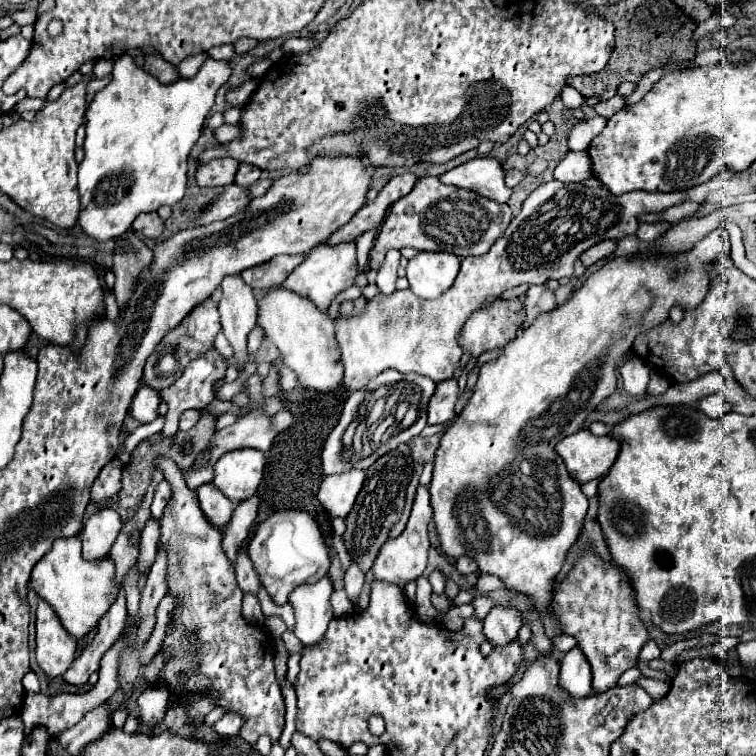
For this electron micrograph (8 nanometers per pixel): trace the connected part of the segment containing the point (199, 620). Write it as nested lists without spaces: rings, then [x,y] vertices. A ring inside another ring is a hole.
[[[169,457],[155,459],[155,471],[161,471],[165,481],[171,485],[173,497],[167,503],[167,509],[161,517],[163,521],[163,537],[159,545],[167,545],[171,549],[171,577],[169,577],[169,593],[183,601],[183,609],[179,609],[179,625],[171,629],[171,637],[163,643],[159,657],[151,665],[147,665],[143,679],[151,685],[157,685],[159,679],[165,679],[167,687],[175,693],[207,693],[217,701],[217,705],[229,707],[243,715],[245,725],[241,729],[241,737],[247,743],[255,743],[261,735],[269,735],[273,741],[281,737],[285,725],[285,703],[281,689],[275,679],[273,667],[273,647],[265,641],[265,629],[253,627],[241,617],[241,599],[243,591],[235,581],[233,565],[227,561],[221,551],[221,533],[207,521],[203,515],[197,493],[187,487],[183,471]]]

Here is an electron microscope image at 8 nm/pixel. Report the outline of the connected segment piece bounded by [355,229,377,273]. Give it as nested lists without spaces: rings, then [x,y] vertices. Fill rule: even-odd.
[[[371,229],[371,231],[365,231],[361,237],[357,237],[357,263],[359,263],[359,271],[363,273],[367,269],[367,257],[369,257],[369,249],[373,245],[377,237],[377,229]]]

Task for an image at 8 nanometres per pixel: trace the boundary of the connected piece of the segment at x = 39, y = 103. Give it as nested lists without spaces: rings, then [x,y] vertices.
[[[26,97],[22,101],[20,101],[16,106],[16,111],[22,113],[24,111],[39,111],[42,109],[44,105],[44,101],[38,98],[30,98]]]

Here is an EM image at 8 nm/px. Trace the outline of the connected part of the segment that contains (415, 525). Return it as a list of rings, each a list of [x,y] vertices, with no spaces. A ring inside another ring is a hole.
[[[419,485],[417,487],[417,497],[415,497],[415,503],[413,503],[413,513],[409,515],[405,531],[395,539],[387,539],[383,543],[383,549],[379,549],[379,553],[377,553],[377,559],[375,559],[373,569],[371,569],[377,581],[395,583],[403,589],[409,581],[419,579],[423,575],[423,571],[427,567],[427,551],[429,551],[429,537],[427,537],[429,521],[431,521],[429,491],[427,491],[427,487]]]

